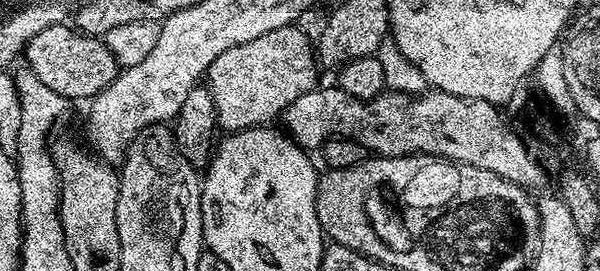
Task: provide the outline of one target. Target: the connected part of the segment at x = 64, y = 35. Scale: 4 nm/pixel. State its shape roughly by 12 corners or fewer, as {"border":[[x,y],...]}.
{"border":[[62,23],[25,45],[24,64],[70,102],[117,77],[104,40]]}

